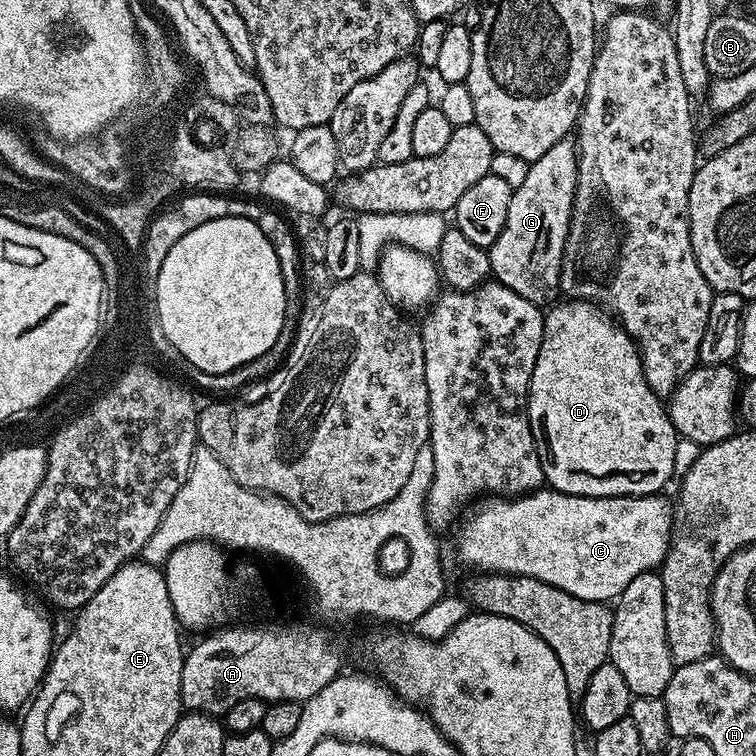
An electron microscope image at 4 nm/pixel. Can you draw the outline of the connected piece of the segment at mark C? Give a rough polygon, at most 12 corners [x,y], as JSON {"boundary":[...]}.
{"boundary":[[545,486],[456,532],[480,574],[612,602],[659,569],[662,497]]}

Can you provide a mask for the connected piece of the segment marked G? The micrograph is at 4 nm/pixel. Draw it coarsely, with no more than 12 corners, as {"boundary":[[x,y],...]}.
{"boundary":[[575,143],[529,163],[488,249],[495,283],[547,305],[560,286]]}

